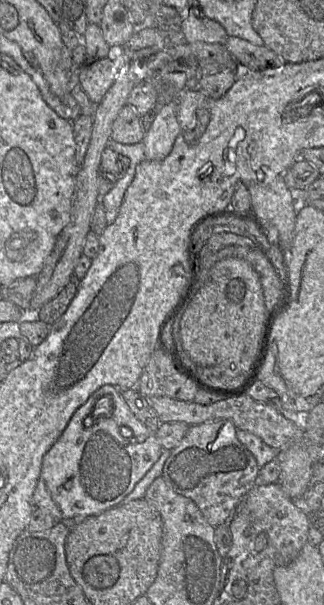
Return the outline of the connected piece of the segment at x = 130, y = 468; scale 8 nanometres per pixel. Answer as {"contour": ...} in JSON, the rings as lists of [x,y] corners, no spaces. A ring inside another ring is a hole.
{"contour":[[[97,390],[72,415],[61,436],[46,452],[33,494],[34,508],[41,508],[58,522],[84,519],[119,505],[159,459],[163,448],[155,432],[149,430],[130,411],[121,393],[99,396]]]}

